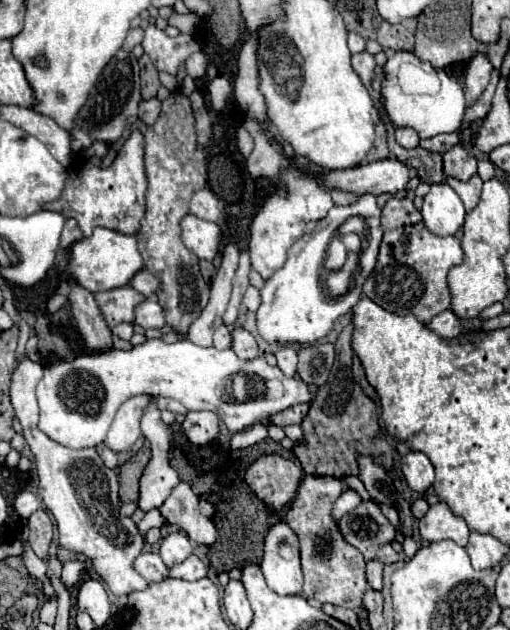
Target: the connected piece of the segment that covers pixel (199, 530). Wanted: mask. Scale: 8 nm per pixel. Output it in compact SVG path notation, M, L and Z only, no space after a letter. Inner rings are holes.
M179 482L167 502L159 508L169 524L179 526L197 544L213 544L217 540L217 530L213 522L199 512L199 498L195 496L191 484Z

